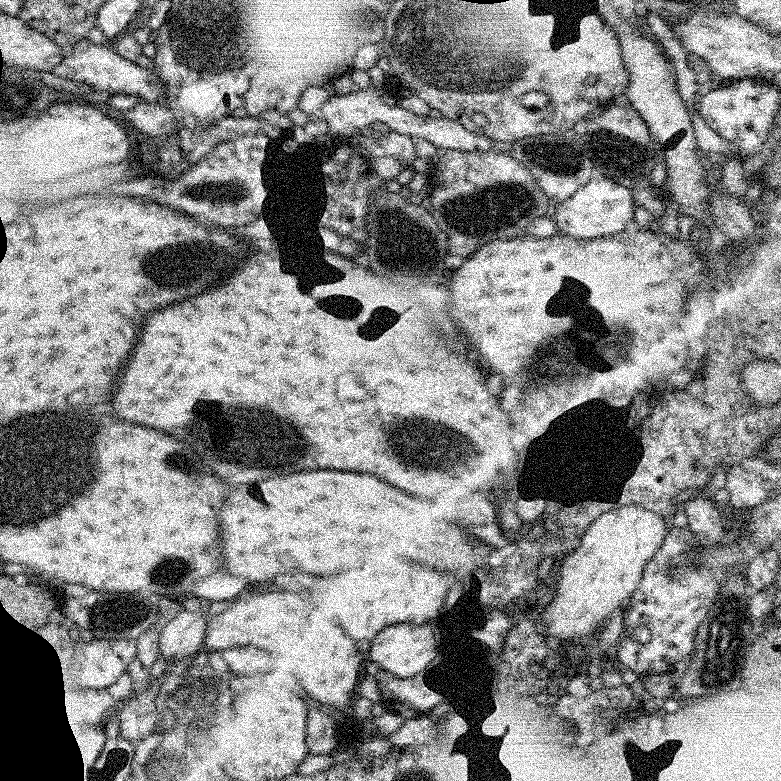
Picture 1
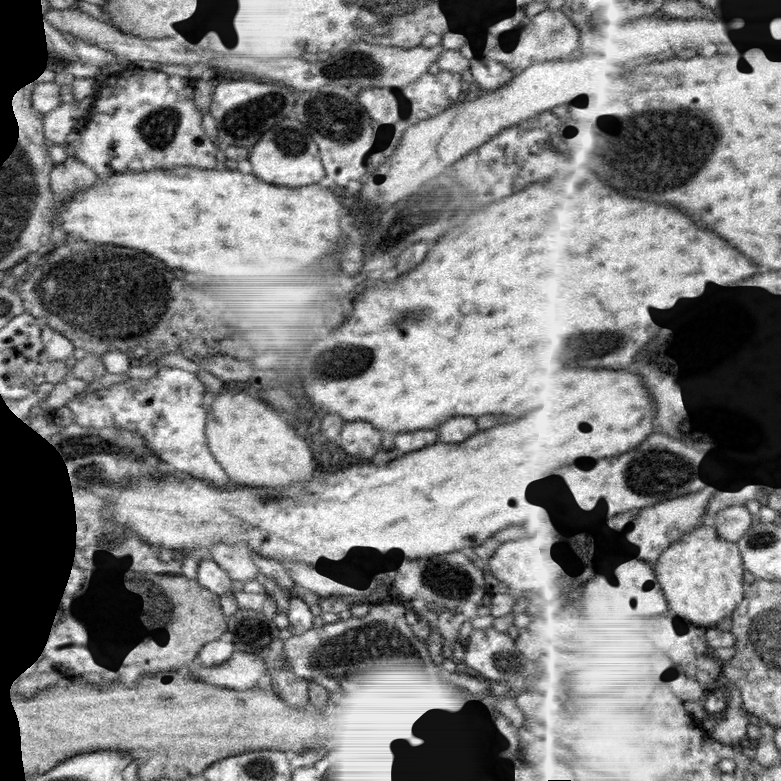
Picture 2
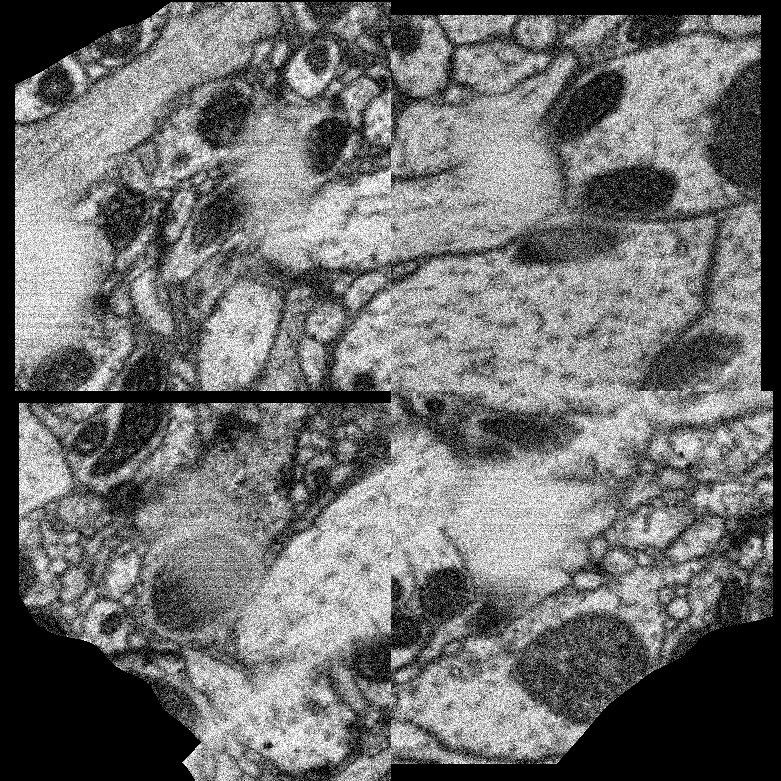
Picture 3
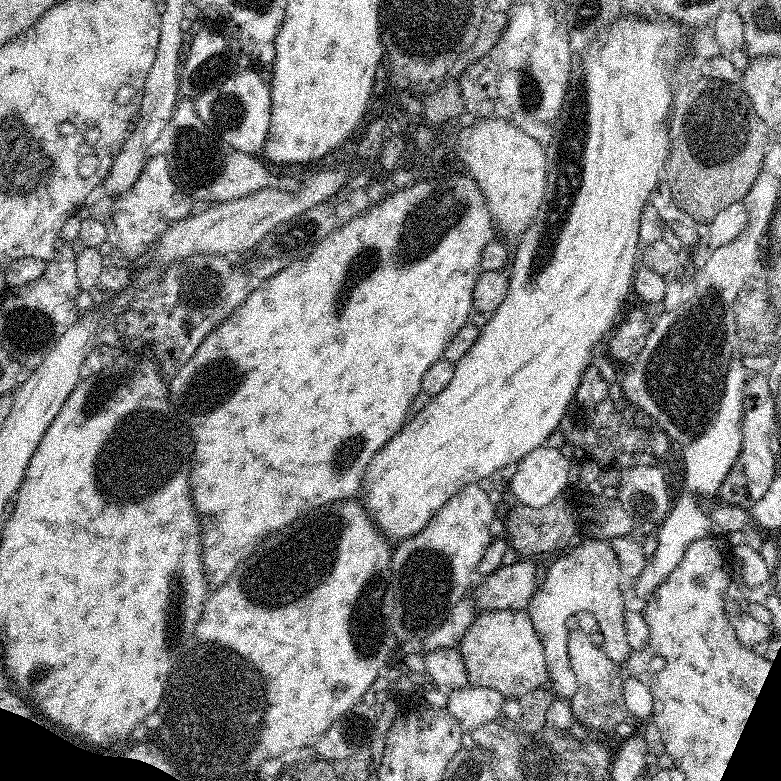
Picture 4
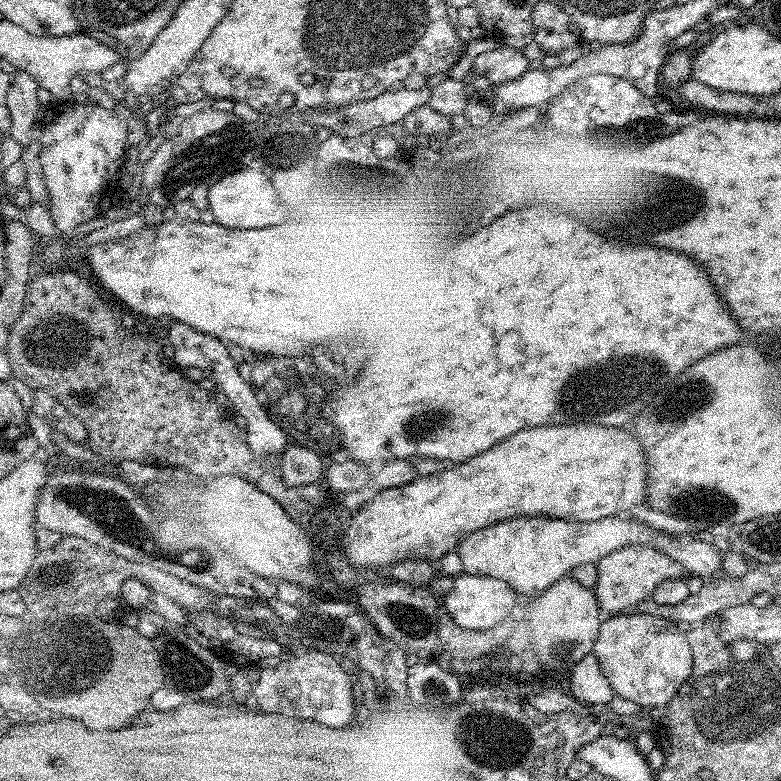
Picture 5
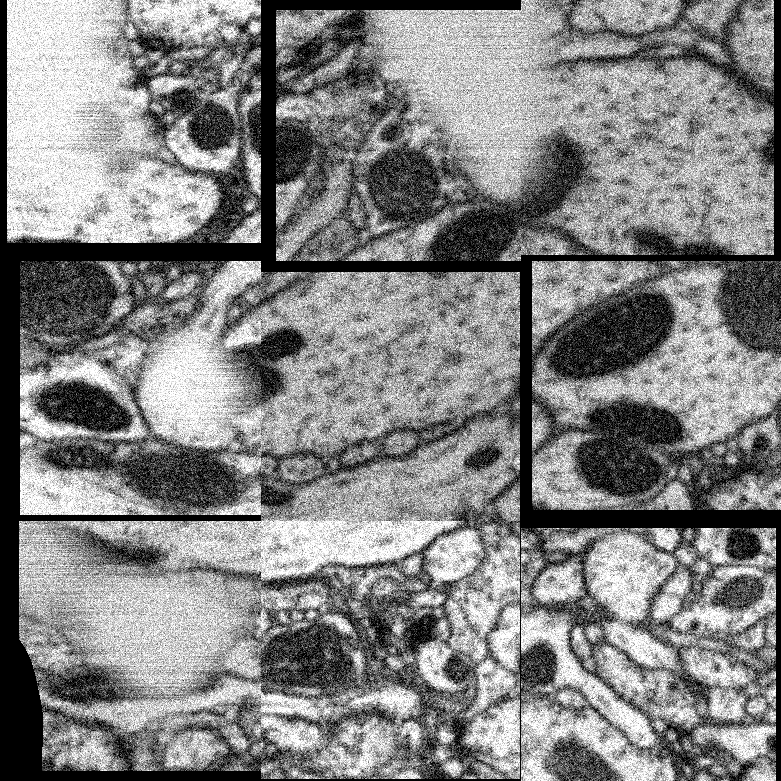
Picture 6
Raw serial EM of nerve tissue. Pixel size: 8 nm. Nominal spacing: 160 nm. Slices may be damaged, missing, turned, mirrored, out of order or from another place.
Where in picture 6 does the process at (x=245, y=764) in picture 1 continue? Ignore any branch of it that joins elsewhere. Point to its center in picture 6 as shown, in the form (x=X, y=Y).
(x=624, y=571)

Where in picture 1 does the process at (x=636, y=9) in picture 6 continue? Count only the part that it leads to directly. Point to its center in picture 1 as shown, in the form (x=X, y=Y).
(x=68, y=139)

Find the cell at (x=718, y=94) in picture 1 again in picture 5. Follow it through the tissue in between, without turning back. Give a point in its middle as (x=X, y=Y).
(x=84, y=150)

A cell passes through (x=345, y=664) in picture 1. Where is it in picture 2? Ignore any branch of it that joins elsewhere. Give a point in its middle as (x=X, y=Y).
(x=625, y=587)

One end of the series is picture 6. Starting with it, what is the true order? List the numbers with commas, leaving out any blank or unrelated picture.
6, 4, 2, 3, 5, 1

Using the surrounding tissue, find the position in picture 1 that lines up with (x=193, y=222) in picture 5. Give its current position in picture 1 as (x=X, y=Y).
(x=665, y=221)

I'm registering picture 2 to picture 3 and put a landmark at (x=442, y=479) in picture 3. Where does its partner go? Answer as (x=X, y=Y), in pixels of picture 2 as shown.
(x=378, y=206)

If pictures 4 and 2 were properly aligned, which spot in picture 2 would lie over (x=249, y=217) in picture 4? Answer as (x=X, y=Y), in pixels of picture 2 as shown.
(x=370, y=200)

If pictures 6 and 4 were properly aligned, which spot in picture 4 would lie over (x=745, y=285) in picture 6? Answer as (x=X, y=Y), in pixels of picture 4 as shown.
(x=210, y=652)

